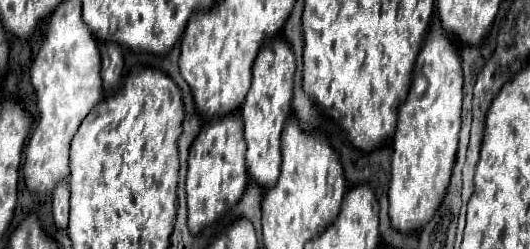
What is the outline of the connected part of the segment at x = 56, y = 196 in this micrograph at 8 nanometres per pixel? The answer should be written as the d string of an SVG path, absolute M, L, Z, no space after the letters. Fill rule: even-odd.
M61 183L53 191L53 215L55 227L65 229L69 221L69 183Z

